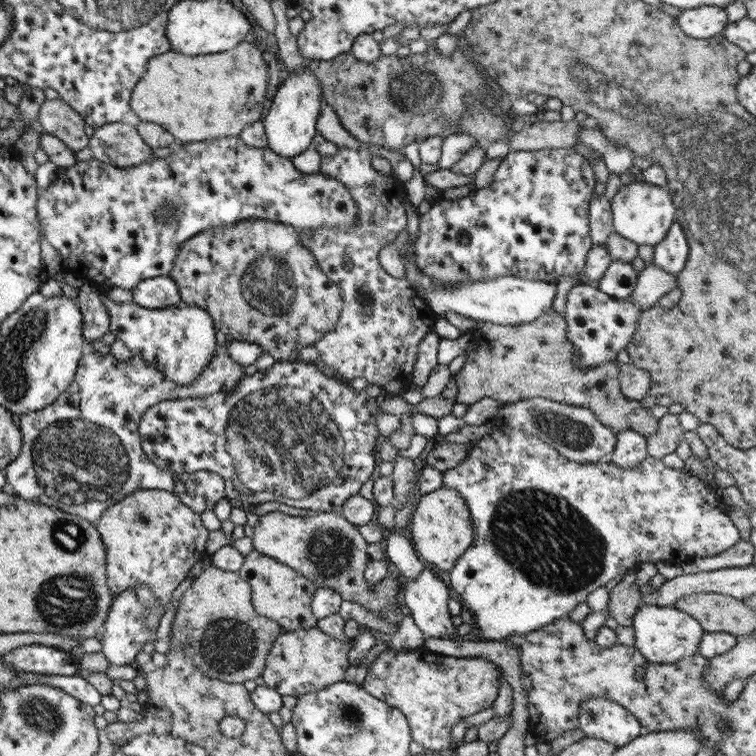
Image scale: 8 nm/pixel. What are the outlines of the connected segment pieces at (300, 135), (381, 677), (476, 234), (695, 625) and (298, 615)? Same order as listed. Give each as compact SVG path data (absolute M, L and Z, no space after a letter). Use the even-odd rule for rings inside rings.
M307 67L295 74L287 73L288 77L278 86L272 102L266 104L261 121L267 138L266 147L277 156L292 159L307 149L313 138L323 92L319 82Z
M423 647L381 652L366 670L363 690L403 714L413 742L424 751L440 754L450 754L454 749L448 737L451 727L465 717L490 708L500 686L498 666L487 657L440 655Z
M571 147L554 148L543 150L519 150L508 152L499 162L497 170L493 172L491 184L481 190L476 189L475 194L470 194L467 198L449 200L449 202L439 202L429 208L428 212L420 215L419 231L415 238L415 243L405 243L404 252L413 252L413 261L417 265L419 271L428 278L429 281L437 283L437 285L455 285L461 281L477 281L490 280L499 276L513 276L527 280L539 280L549 284L557 284L560 276L571 275L580 280L584 259L587 251L591 249L593 244L588 236L587 216L588 205L592 200L593 186L595 178L592 166L589 165L587 159L579 155Z
M641 604L632 616L634 647L649 663L669 664L680 658L691 656L698 650L704 630L699 621L673 606L651 606Z
M255 549L244 556L243 564L237 573L250 586L250 601L256 613L275 621L283 631L316 626L316 618L311 608L311 597L316 589L313 582L297 574L287 565L259 554Z

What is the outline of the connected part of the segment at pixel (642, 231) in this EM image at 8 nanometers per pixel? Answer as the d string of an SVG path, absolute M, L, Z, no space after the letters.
M633 180L629 184L623 184L608 204L611 210L612 231L637 247L642 245L655 247L655 244L663 240L675 221L674 207L665 187Z

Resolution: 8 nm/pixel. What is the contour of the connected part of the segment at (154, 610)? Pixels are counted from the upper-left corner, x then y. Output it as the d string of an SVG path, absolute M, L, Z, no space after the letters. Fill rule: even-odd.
M147 586L127 588L113 598L107 617L103 621L103 637L100 640L100 651L108 666L129 666L144 644L153 645L157 641L157 626L163 615L161 607L163 606L159 606L159 600L151 594Z

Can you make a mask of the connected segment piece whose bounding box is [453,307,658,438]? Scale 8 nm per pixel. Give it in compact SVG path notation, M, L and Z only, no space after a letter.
M547 307L547 310L543 311L537 319L527 323L500 326L495 323L476 322L475 328L469 333L475 347L466 352L465 362L453 376L458 390L455 402L472 405L480 398L487 396L505 405L527 398L546 398L593 411L599 422L615 434L631 429L642 437L649 437L655 431L658 421L653 418L651 411L641 406L639 401L629 400L623 396L619 386L619 369L617 369L616 360L613 359L595 367L587 367L587 369L577 367L579 353L576 352L575 346L568 342L565 328L567 323L564 316L554 312L552 307Z

